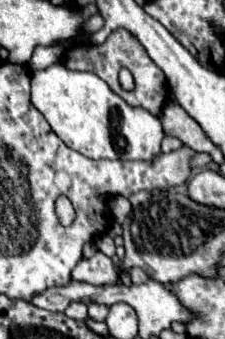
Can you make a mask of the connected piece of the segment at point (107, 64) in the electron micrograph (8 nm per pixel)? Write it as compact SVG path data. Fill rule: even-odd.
M117 29L109 35L109 39L99 45L97 49L81 49L81 45L77 45L77 49L69 49L63 57L63 65L69 69L77 69L77 71L91 71L95 75L99 75L119 97L123 97L125 101L129 101L129 105L141 105L145 109L149 109L151 113L159 115L159 111L165 107L167 101L167 83L165 83L165 75L161 73L161 69L157 69L157 65L151 61L151 57L147 55L147 51L139 45L137 39L129 41L129 33L125 29ZM127 67L135 79L135 89L133 91L125 91L119 85L119 71Z

